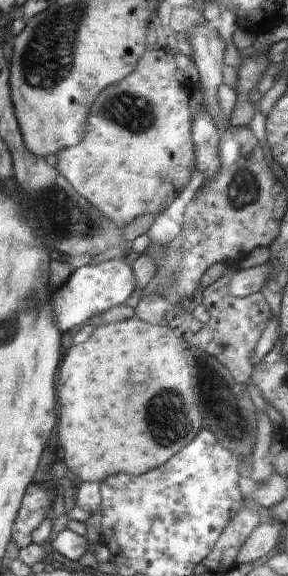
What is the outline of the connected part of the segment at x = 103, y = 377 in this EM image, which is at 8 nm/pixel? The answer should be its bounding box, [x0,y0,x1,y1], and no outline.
[57,317,203,482]

